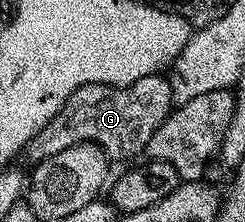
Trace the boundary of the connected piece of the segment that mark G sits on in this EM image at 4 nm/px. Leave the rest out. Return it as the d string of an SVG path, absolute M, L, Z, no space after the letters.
M164 74L138 78L138 82L125 88L109 84L87 84L70 94L62 110L26 146L26 155L32 162L49 159L70 146L94 144L105 157L112 160L128 160L143 153L158 126L174 107L172 85Z

